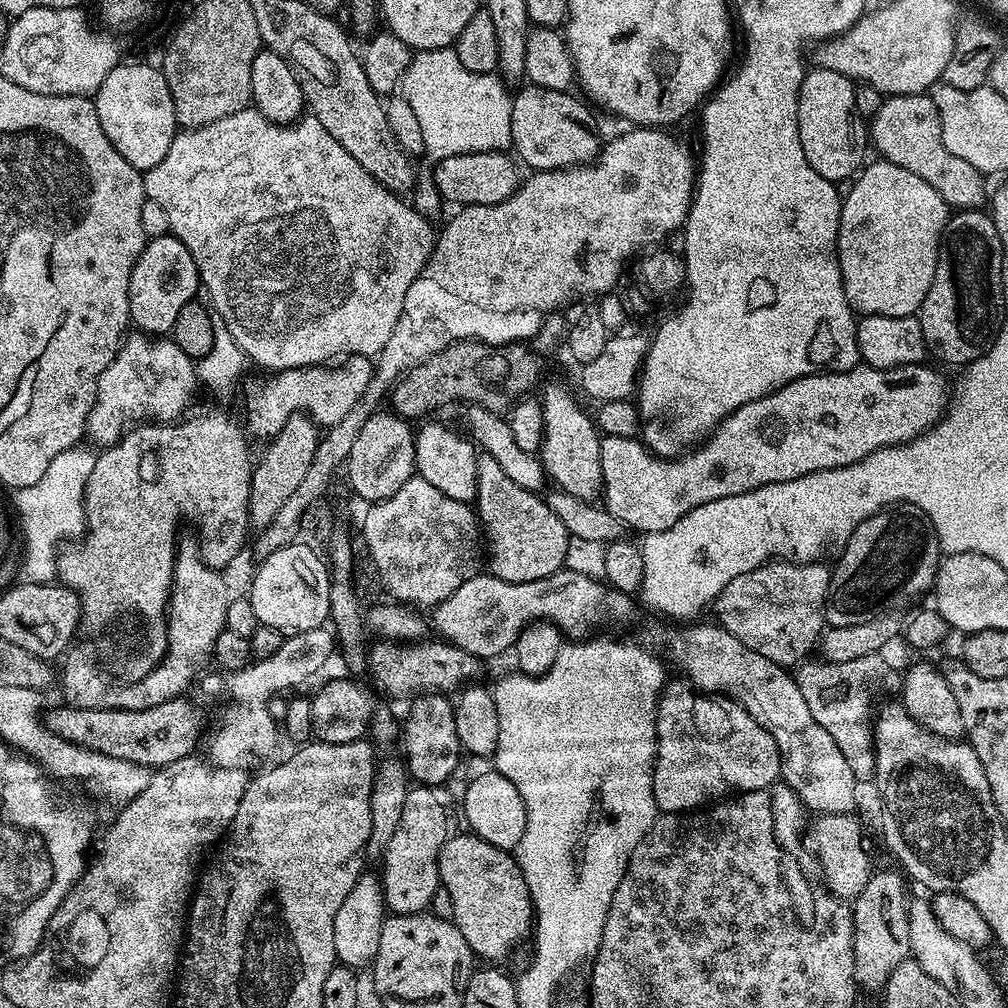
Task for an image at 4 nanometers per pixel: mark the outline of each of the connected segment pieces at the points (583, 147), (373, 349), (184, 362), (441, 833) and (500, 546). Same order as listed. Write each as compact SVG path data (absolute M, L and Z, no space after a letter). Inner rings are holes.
M525 83L520 90L512 97L512 148L529 164L529 169L549 172L574 168L577 164L591 164L600 155L602 140L596 137L592 125L593 109L579 95L530 83Z
M249 106L238 110L238 114L218 118L218 122L210 122L201 128L177 131L174 142L170 142L170 150L166 150L166 158L162 158L158 166L143 173L143 177L145 197L162 206L169 222L168 232L177 236L182 246L190 250L203 291L208 291L207 299L211 307L222 316L226 329L233 335L234 342L244 351L247 359L253 365L256 363L268 368L264 370L324 366L337 358L349 356L379 356L390 334L394 334L394 326L402 314L402 302L406 302L406 290L410 290L410 282L418 278L436 244L437 233L434 228L432 232L431 226L410 205L403 204L400 201L403 199L397 193L382 187L366 170L362 170L357 160L342 146L338 146L334 138L330 138L326 126L322 126L322 122L310 114L291 124L275 124L256 111L255 107Z
M133 331L125 335L118 354L100 375L96 401L88 415L87 439L93 445L107 446L115 444L133 422L175 422L191 409L196 386L197 365L173 340Z
M412 786L407 789L402 816L391 835L382 859L384 903L389 913L401 916L431 909L436 891L441 891L438 858L450 835L448 812L435 787Z
M484 453L476 457L478 466L478 490L474 509L479 519L484 546L487 552L486 562L490 564L489 573L506 582L530 582L538 578L549 577L559 572L565 565L569 534L558 516L550 510L548 502L539 494L526 490L513 482L495 459Z

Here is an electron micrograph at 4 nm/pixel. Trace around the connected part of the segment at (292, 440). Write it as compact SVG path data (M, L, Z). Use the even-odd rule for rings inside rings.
M296 412L286 418L286 426L267 441L268 449L255 461L250 482L250 502L248 522L253 529L261 530L270 526L285 505L286 498L294 493L309 472L309 467L318 450L322 432L315 420L307 412Z

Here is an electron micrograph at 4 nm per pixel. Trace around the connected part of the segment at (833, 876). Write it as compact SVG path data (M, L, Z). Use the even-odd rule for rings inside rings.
M825 812L817 815L816 820L807 825L806 843L808 851L820 863L820 875L829 892L845 902L855 900L872 877L874 865L868 857L868 848L864 845L864 832L855 820L855 815L847 812Z

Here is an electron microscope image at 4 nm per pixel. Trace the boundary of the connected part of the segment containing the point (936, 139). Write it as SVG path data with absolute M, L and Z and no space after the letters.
M906 94L905 96L889 96L884 105L870 118L870 144L877 148L883 159L894 166L902 166L902 170L910 170L922 182L930 182L938 194L952 210L976 210L985 203L985 173L978 171L966 158L958 158L958 154L950 154L942 142L942 122L938 114L938 106L928 94Z

